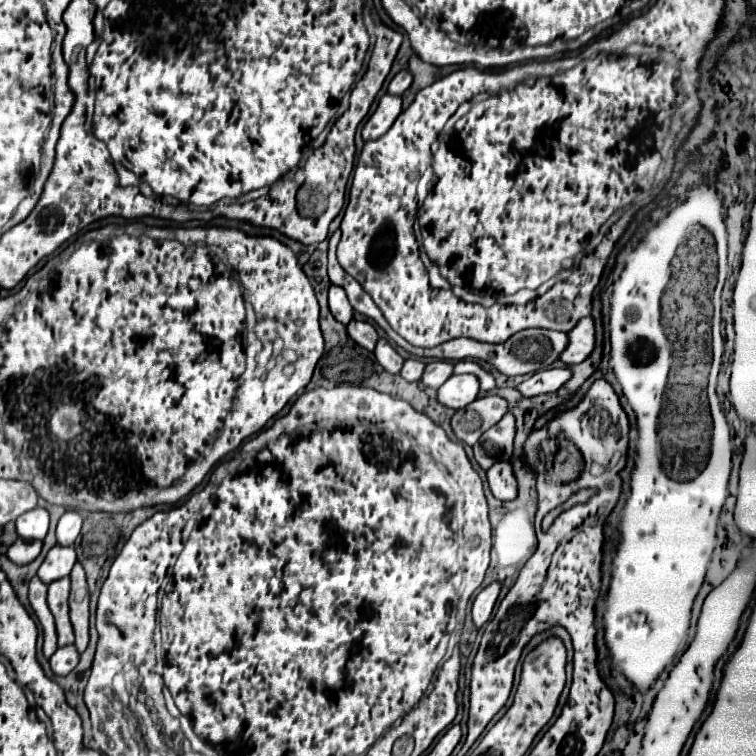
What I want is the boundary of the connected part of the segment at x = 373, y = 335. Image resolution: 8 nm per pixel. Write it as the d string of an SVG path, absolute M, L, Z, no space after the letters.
M352 319L352 321L348 323L348 335L350 335L358 345L362 345L362 347L368 349L368 351L374 351L376 341L378 341L376 329L374 329L370 323L366 323L366 321L356 321L356 319Z

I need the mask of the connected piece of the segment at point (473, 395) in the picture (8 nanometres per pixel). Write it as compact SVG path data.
M452 375L440 389L438 401L450 409L464 409L478 399L480 381L474 375Z

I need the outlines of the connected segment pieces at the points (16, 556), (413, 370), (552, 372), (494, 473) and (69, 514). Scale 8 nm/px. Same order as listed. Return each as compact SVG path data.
M18 539L10 549L8 549L8 557L10 561L14 561L16 565L26 565L30 561L34 561L40 555L42 549L42 541L24 541Z
M408 359L400 371L400 375L406 379L406 381L420 381L422 373L424 373L424 367L426 363L420 361L420 359Z
M568 367L538 371L538 373L534 373L530 379L526 379L524 383L520 383L516 389L518 389L524 397L542 395L542 393L556 393L556 391L568 381L568 377L572 377L572 371L570 371Z
M508 461L494 463L494 467L490 467L486 471L486 475L488 475L488 485L490 485L496 499L500 499L500 501L516 499L518 483L512 473L512 465Z
M68 509L56 527L56 537L58 537L58 545L74 545L76 537L80 535L82 529L82 515L74 509Z

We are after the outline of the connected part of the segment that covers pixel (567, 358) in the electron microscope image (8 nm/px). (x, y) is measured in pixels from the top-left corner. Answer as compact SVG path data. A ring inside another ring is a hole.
M584 317L580 319L580 323L576 325L576 329L572 329L568 333L570 343L566 347L566 351L562 353L562 361L566 365L576 365L584 359L588 359L594 351L594 341L596 341L596 333L594 333L594 319L592 317Z

